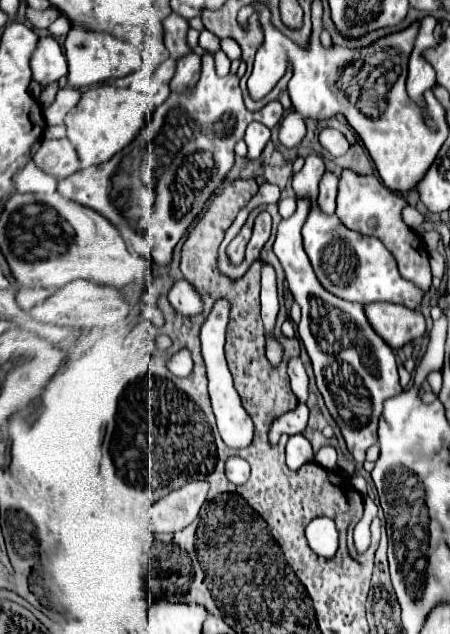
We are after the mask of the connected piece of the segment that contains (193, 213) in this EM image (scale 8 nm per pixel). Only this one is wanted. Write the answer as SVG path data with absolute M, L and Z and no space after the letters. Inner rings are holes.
M203 53L201 77L195 89L183 93L171 91L165 103L153 111L155 113L149 113L147 125L135 141L113 155L107 163L79 169L71 177L61 179L59 193L81 205L97 209L115 227L141 223L145 233L153 239L153 263L169 265L175 245L197 219L215 187L233 167L233 147L243 137L245 127L251 121L273 123L275 127L283 117L283 107L279 101L271 101L263 109L251 113L243 103L239 79L235 75L217 77L213 55ZM137 163L147 163L149 173L155 179L153 207L147 207L147 203L137 197Z

